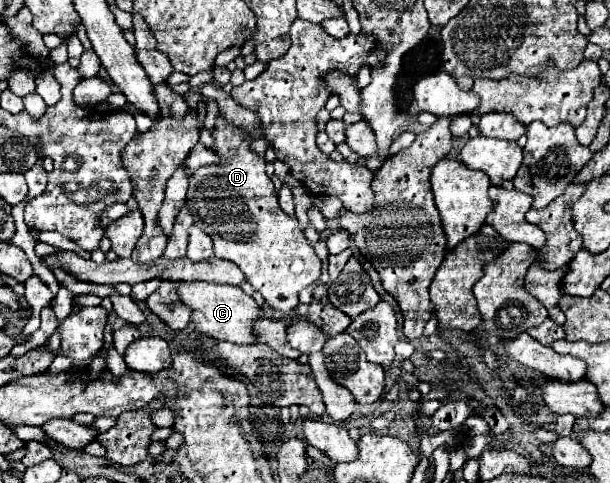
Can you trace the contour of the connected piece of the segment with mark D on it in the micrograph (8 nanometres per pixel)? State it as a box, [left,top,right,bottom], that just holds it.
[187,117,321,313]

